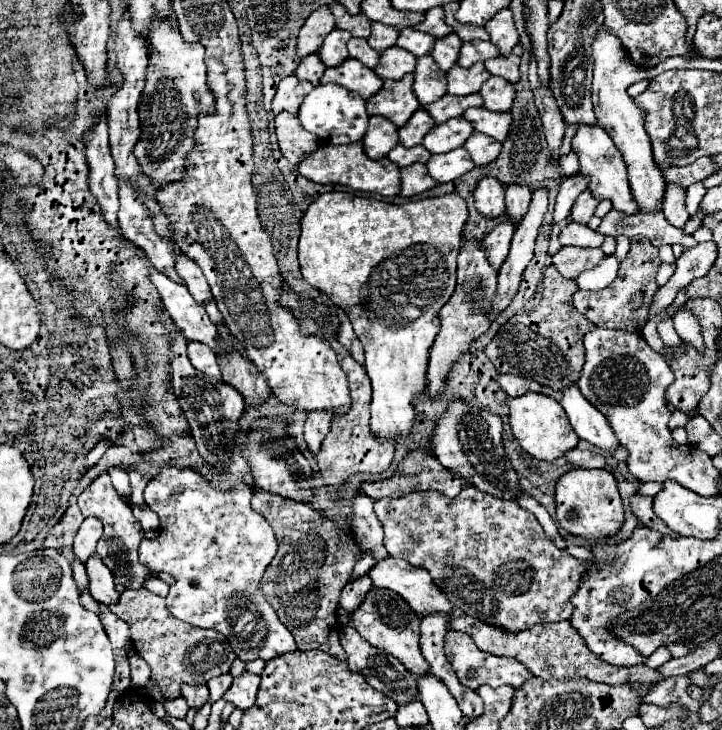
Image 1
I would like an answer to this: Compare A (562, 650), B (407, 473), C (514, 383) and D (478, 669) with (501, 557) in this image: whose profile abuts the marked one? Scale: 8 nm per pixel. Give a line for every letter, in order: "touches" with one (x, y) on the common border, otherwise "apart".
A: touches (509, 631)
B: touches (423, 491)
C: apart
D: apart

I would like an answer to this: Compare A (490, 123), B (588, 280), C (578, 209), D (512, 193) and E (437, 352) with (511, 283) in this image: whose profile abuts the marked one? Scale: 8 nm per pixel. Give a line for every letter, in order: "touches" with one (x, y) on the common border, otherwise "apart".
A: apart
B: apart
C: apart
D: touches (526, 210)
E: touches (493, 296)

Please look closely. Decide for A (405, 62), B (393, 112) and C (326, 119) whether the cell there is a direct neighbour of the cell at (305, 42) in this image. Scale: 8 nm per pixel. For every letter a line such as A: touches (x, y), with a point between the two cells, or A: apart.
A: apart
B: apart
C: apart

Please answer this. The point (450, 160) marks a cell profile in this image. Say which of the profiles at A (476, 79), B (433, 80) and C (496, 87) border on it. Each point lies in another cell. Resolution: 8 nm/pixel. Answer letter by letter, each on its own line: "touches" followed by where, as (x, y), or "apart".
A: apart
B: apart
C: apart

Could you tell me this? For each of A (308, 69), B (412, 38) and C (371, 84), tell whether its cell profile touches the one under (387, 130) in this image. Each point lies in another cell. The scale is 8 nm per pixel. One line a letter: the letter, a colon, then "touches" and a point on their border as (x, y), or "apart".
A: apart
B: apart
C: apart

